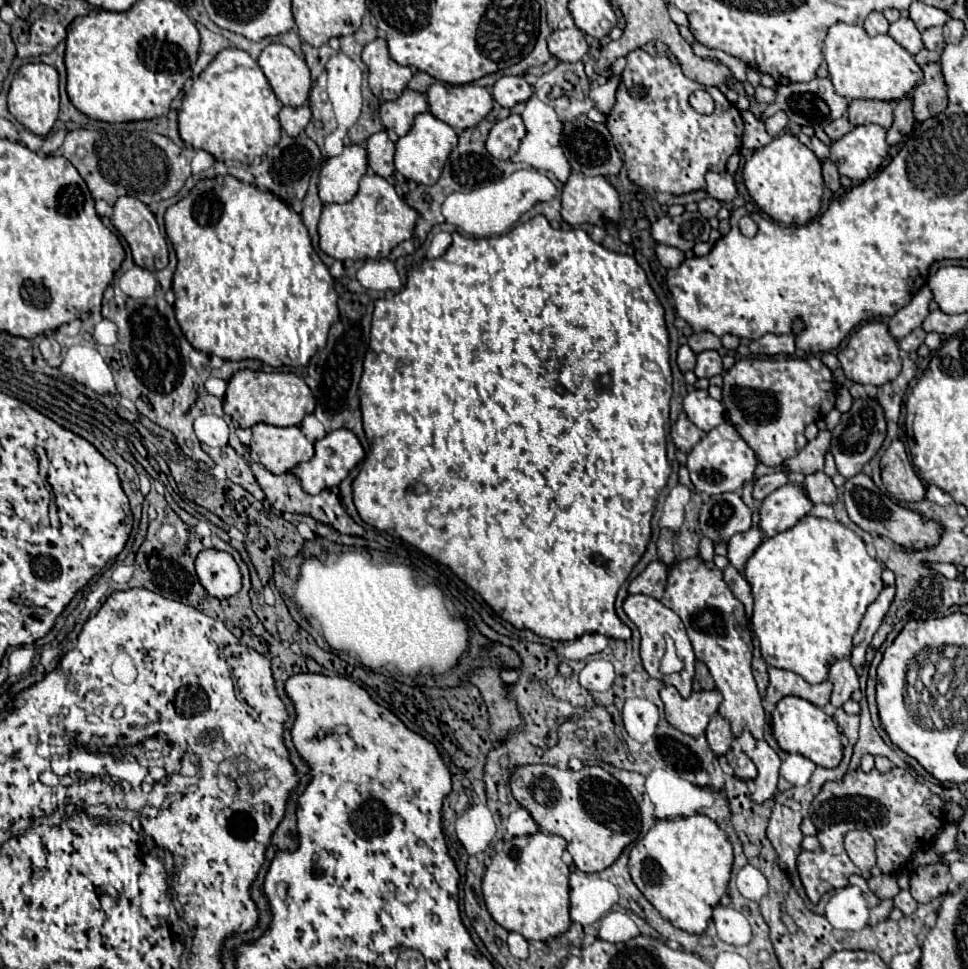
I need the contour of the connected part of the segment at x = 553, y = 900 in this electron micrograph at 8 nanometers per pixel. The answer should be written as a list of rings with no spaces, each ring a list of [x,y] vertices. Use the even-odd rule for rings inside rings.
[[[528,834],[514,836],[504,840],[504,846],[492,856],[492,864],[486,868],[482,878],[482,896],[490,916],[508,932],[518,932],[526,940],[546,940],[550,936],[558,936],[568,930],[570,914],[568,914],[568,866],[562,862],[562,852],[566,850],[566,840],[556,834]]]

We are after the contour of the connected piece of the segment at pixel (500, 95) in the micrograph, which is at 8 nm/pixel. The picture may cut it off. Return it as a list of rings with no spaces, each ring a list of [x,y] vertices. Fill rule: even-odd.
[[[502,76],[492,86],[492,98],[504,108],[512,108],[518,102],[526,102],[532,94],[532,86],[522,76]]]

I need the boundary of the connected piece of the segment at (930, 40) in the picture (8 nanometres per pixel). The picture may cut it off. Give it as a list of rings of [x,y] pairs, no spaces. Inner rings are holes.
[[[928,28],[928,30],[926,30],[924,34],[922,34],[922,42],[924,42],[924,48],[940,52],[940,50],[944,48],[944,38],[942,38],[942,28]]]

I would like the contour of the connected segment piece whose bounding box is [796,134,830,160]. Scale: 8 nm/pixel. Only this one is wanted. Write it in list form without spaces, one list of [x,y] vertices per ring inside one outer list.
[[[796,134],[798,136],[798,140],[802,142],[802,144],[806,144],[820,160],[824,160],[824,158],[828,158],[830,156],[830,150],[828,150],[828,146],[824,144],[824,142],[820,142],[816,136],[806,136],[806,134]]]

